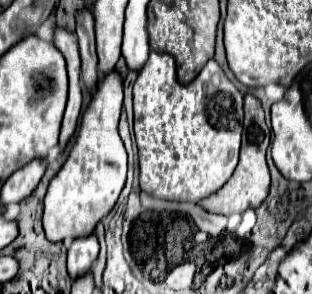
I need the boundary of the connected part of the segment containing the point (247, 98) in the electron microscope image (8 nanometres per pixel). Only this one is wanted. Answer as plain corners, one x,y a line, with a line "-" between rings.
244,95
244,135
242,135
241,149
238,167
230,181
226,181
226,187
218,191
218,195
210,195
200,201
200,205
210,211
210,213
220,213
220,215
232,215
232,213
244,213
248,207
260,207
264,199
268,197
270,189
270,171
266,163
266,149
270,145
270,129
264,121
264,111
260,101
254,95

